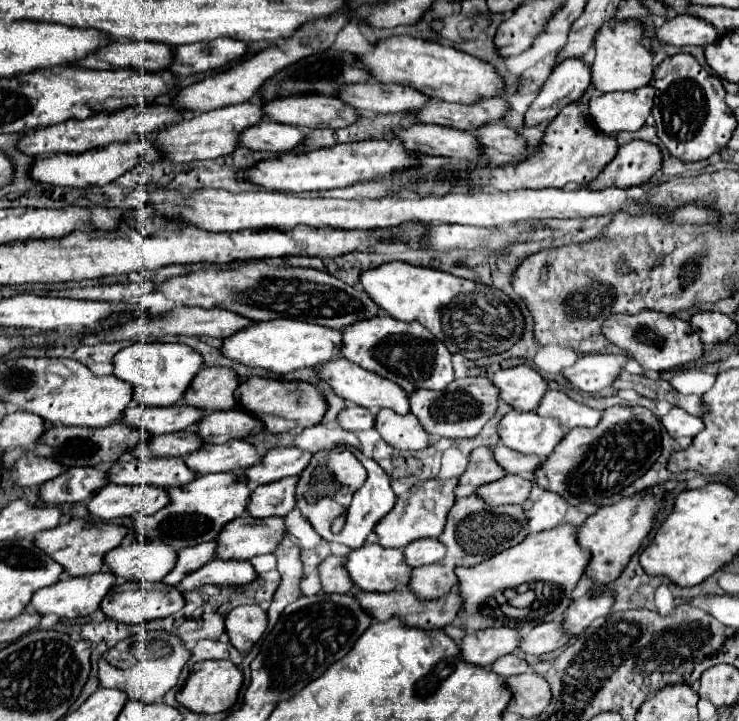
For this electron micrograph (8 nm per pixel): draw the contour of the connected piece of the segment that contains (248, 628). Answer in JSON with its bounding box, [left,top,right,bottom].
[225,606,267,652]

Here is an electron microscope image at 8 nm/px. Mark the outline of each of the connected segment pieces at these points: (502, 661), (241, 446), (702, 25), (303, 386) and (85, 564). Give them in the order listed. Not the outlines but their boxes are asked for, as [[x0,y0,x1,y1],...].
[[491,654,531,678],[185,440,261,474],[655,14,719,46],[235,376,327,434],[33,518,127,576]]

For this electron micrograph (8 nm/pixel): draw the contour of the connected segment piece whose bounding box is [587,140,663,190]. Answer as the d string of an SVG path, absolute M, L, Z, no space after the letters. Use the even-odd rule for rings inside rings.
M631 140L629 144L621 146L617 156L605 166L597 180L587 184L591 190L603 190L609 186L629 188L637 184L645 184L653 180L653 176L661 170L663 154L657 144Z

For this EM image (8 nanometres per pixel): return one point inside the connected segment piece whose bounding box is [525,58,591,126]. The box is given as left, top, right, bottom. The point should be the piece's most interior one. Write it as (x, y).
(571, 78)

